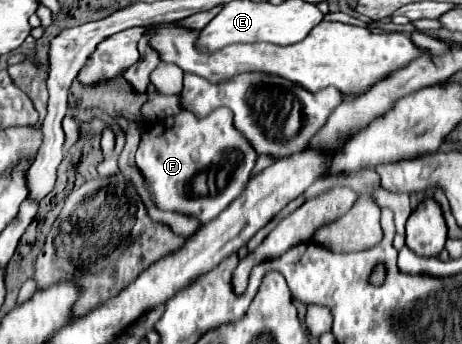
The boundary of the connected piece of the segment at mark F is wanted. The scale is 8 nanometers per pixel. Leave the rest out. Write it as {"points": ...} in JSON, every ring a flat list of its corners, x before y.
{"points":[[224,107,214,109,208,117,198,119,192,113,178,113,176,117,162,119,148,125,142,131,142,141,136,151,136,165,146,181,146,189,152,195,152,203,164,211,178,211,184,215,194,215,202,223,218,217,246,187,250,171,256,163,256,151,232,125,232,113]]}

